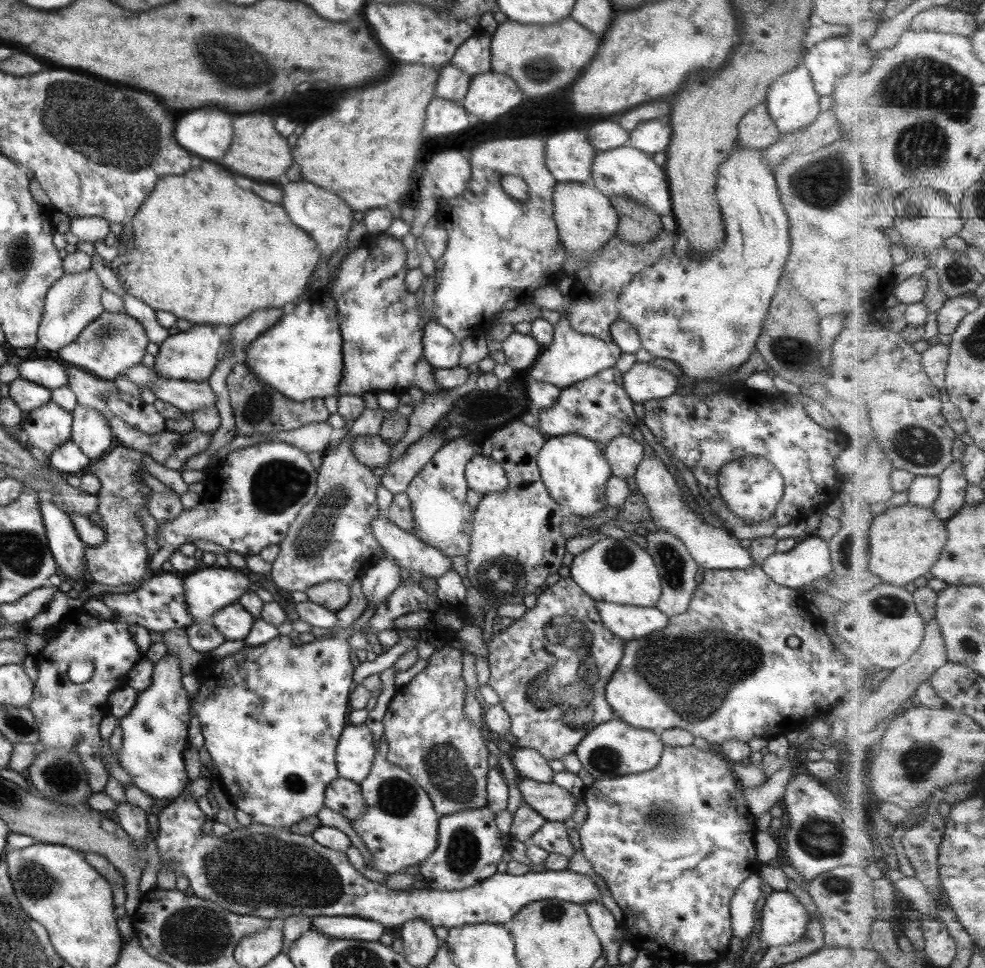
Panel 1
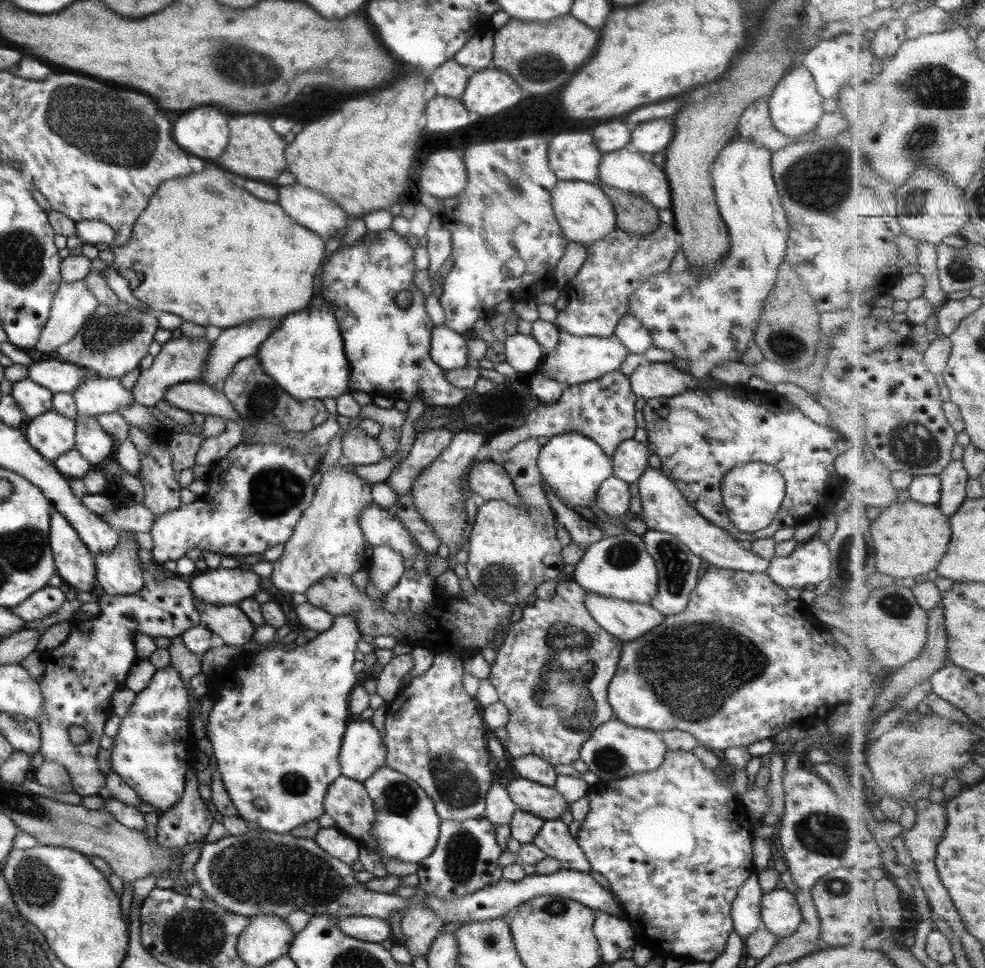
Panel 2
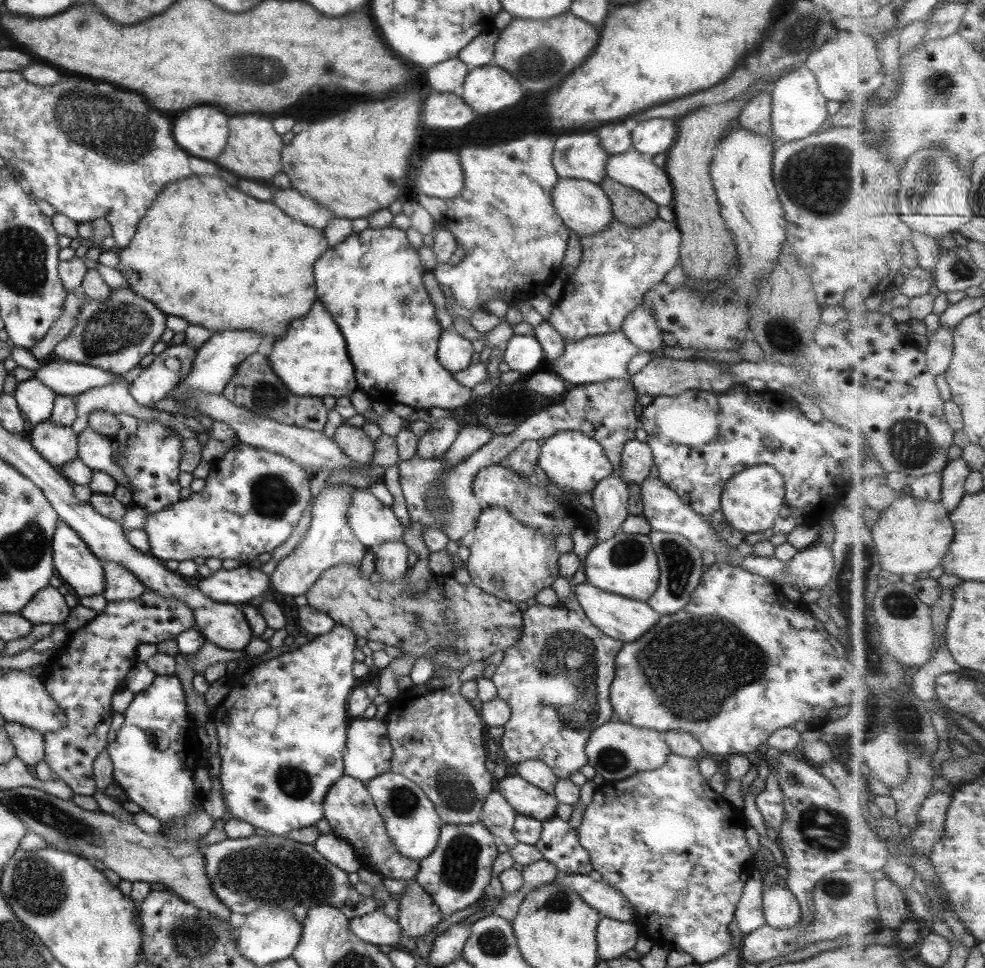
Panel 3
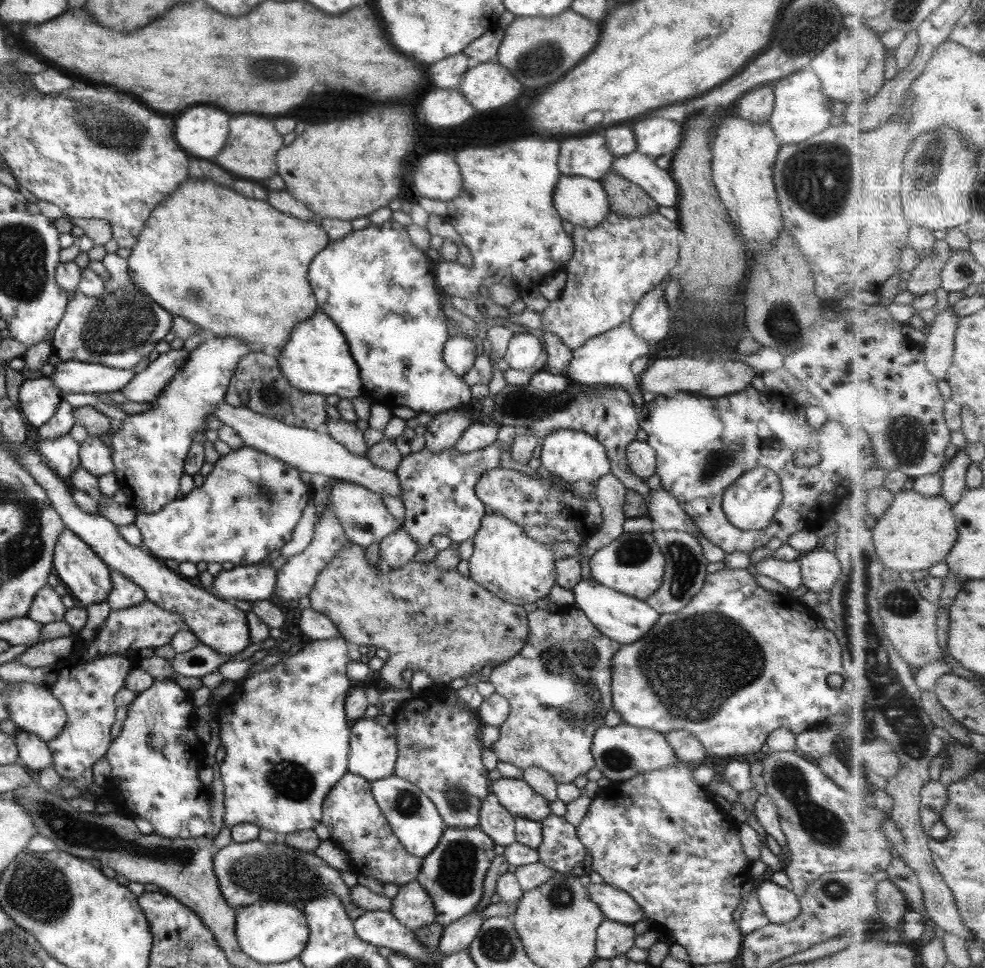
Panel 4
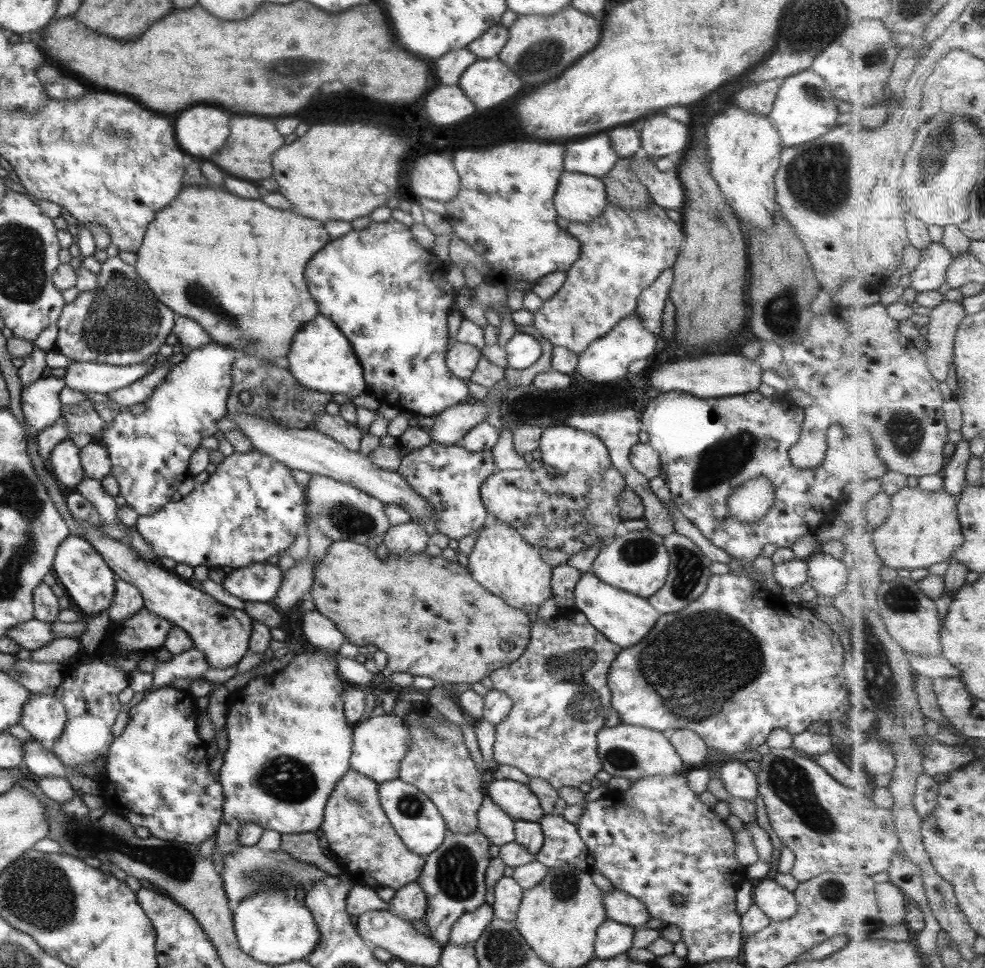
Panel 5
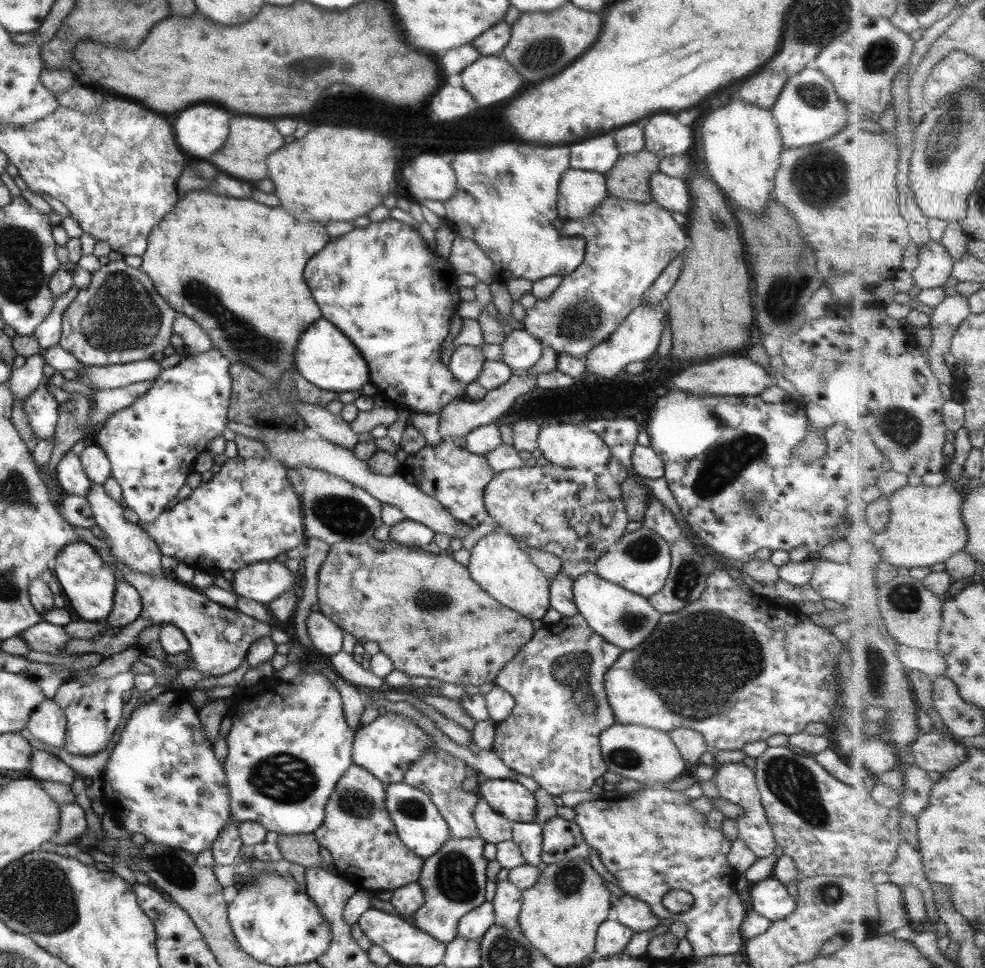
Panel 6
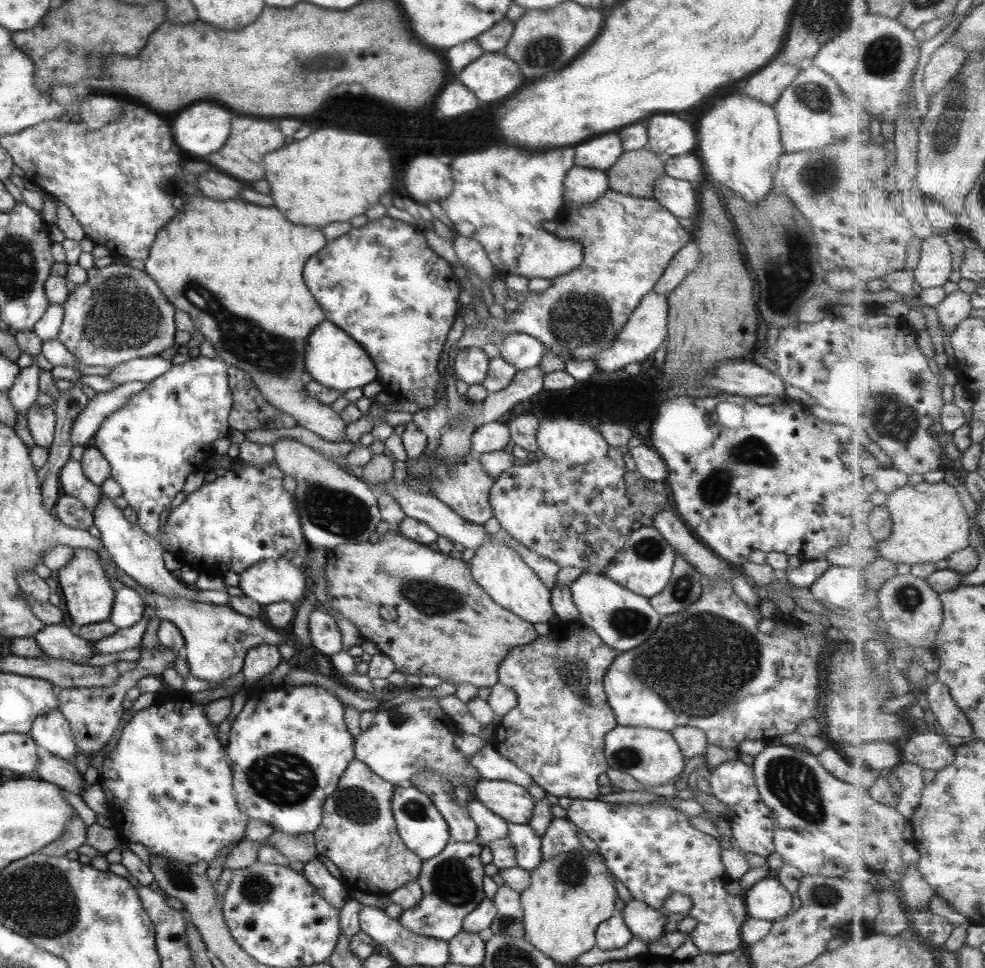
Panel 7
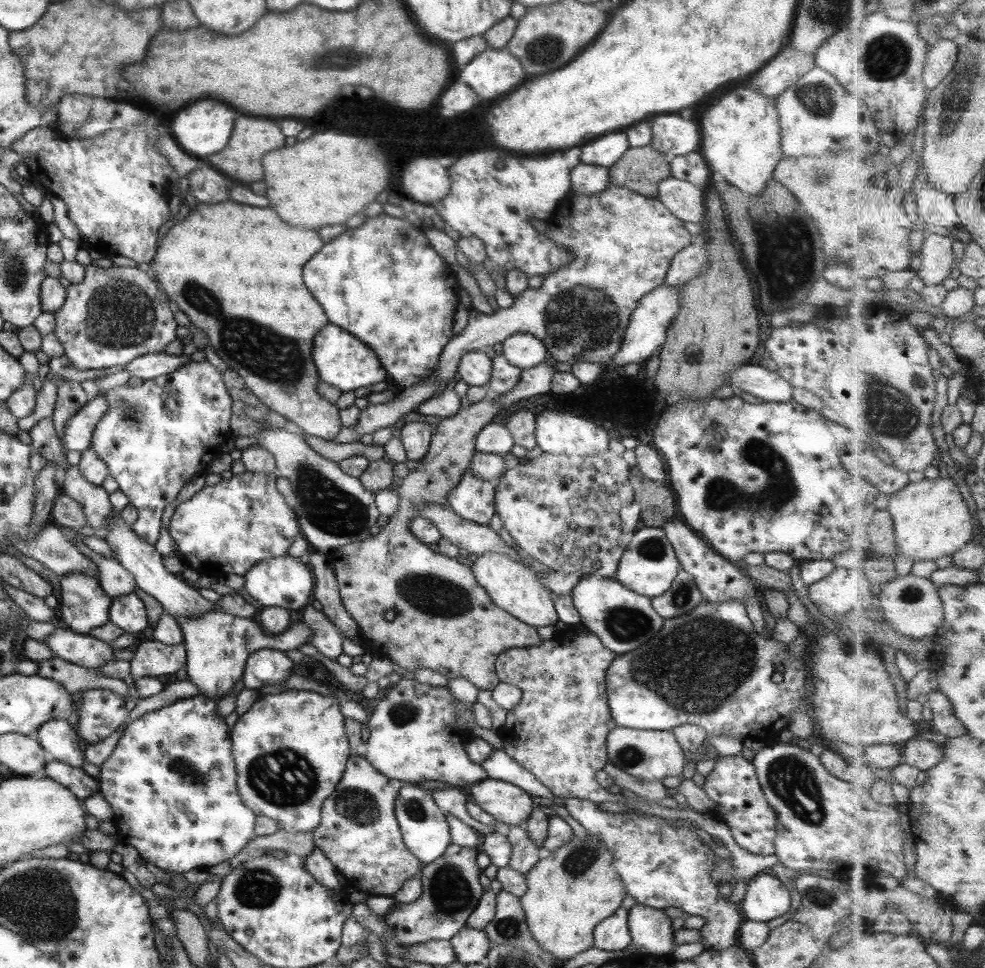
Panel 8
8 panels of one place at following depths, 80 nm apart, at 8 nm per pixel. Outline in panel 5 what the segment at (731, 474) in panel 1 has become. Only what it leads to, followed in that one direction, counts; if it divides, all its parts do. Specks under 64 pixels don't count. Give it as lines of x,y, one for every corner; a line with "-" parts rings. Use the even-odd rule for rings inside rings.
755,475
727,495
727,512
742,524
752,524
767,514
775,495
771,481

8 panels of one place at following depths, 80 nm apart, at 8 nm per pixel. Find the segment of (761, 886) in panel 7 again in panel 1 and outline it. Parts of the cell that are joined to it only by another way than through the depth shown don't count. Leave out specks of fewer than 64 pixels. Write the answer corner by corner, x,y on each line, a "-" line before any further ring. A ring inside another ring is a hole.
772,891
764,898
758,940
764,946
783,946
802,939
807,929
808,912
788,891

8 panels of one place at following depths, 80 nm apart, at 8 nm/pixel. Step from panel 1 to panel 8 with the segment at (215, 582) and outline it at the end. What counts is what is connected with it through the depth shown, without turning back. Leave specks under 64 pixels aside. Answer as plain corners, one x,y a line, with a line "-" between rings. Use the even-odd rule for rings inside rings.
287,553
282,557
258,562
242,577
245,592
257,600
261,607
281,607
290,611
300,611
312,600
313,577
309,566
301,563
298,558
287,555

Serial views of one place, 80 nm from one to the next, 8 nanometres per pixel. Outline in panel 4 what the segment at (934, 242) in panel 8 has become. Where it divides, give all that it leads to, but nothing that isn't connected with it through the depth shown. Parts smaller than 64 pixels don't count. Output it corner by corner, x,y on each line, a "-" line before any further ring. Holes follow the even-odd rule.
937,239
933,252
921,259
921,262
910,271
906,288
914,295
922,295
941,287
941,271
949,262
952,250
945,239

